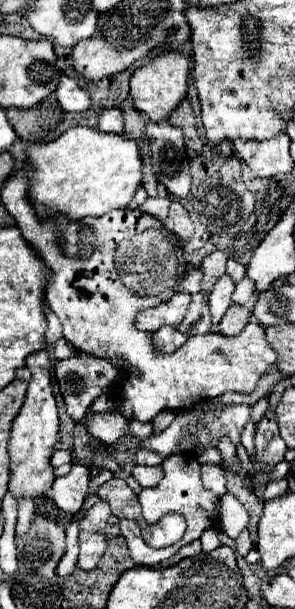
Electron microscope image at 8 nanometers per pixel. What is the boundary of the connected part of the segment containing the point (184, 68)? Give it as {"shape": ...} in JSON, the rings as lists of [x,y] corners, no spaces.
{"shape":[[[163,53],[151,59],[147,65],[139,67],[131,75],[131,91],[129,97],[137,111],[145,113],[149,121],[163,121],[171,115],[171,111],[185,99],[187,95],[187,81],[189,81],[189,59],[181,53]]]}

